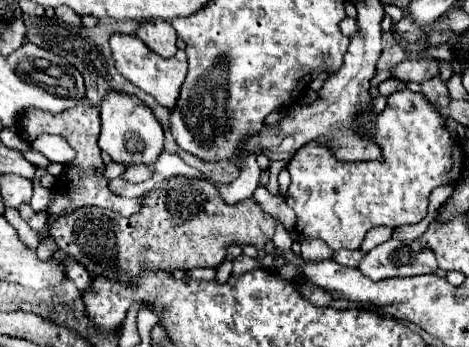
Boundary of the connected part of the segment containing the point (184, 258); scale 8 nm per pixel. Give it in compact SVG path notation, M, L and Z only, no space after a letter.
M175 176L169 180L167 188L155 190L143 198L145 204L141 212L131 218L117 216L115 212L105 212L103 208L81 208L79 212L73 212L69 216L59 216L51 224L51 236L67 256L83 264L93 276L107 276L109 280L117 278L121 282L129 282L145 270L163 270L171 274L175 270L189 270L197 266L217 268L225 260L229 244L251 244L259 250L259 256L263 258L263 248L275 232L275 220L269 214L265 214L253 198L229 206L223 202L217 188L209 180L189 180L183 176Z

